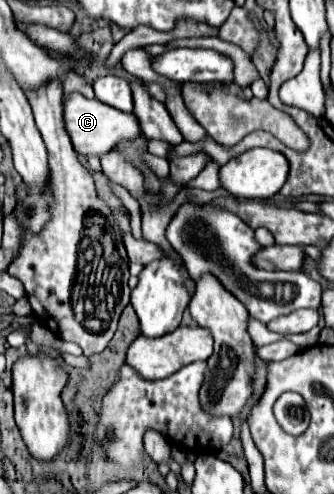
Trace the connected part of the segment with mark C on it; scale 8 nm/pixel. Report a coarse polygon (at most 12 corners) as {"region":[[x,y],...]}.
{"region":[[80,93],[64,99],[78,155],[100,157],[142,133],[134,115]]}

